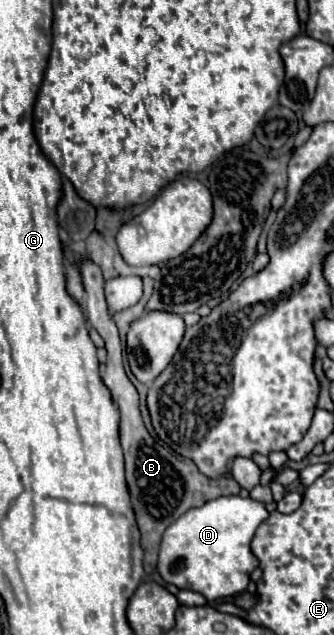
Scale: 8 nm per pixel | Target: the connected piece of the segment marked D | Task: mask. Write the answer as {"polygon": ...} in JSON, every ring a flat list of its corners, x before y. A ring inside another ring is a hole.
{"polygon":[[222,496,188,510,168,526,162,536,158,552,158,572,162,580,178,588,200,592,206,600,244,592,252,570,258,568,258,560,250,552,250,542,266,518,268,512,264,504,242,496]]}

